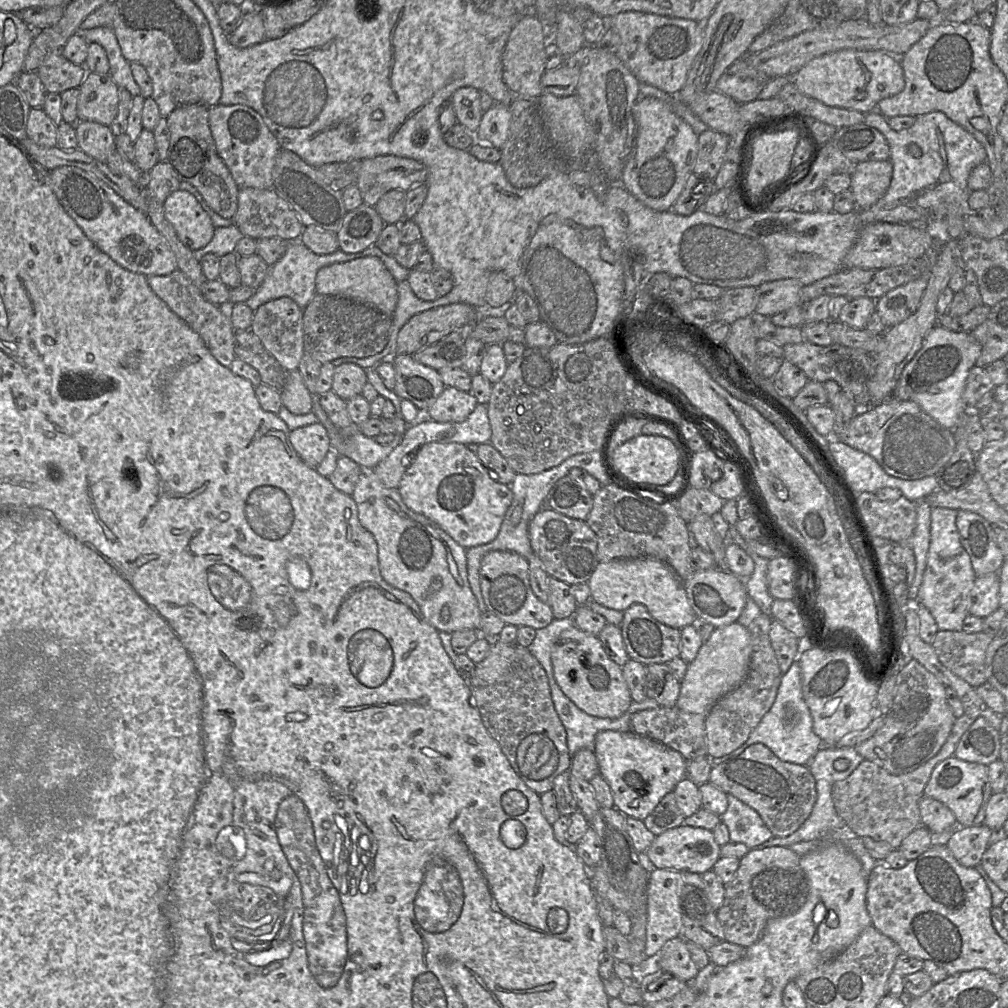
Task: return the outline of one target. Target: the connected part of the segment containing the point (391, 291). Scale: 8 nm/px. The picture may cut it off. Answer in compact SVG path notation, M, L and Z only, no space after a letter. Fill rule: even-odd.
M375 256L360 257L321 268L316 275L315 289L317 294L345 296L389 316L393 315L398 302L397 282L381 259Z

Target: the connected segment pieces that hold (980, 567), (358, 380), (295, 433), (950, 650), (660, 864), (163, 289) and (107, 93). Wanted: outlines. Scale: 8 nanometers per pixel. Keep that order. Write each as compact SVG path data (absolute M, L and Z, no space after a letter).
M959 510L956 526L976 577L998 572L1004 556L996 544L993 525L979 514Z
M344 363L335 367L331 390L344 400L362 393L367 383L367 370L354 364Z
M319 422L290 431L289 440L298 456L312 468L316 468L331 449L328 432Z
M939 630L931 646L947 669L977 688L987 681L985 654L992 639L983 631Z
M682 824L656 836L645 854L658 869L703 874L712 870L721 857L720 847L715 841L712 830Z
M179 269L165 276L147 276L152 291L181 318L203 340L214 358L224 367L229 368L236 360L236 331L231 323L229 313L208 302L201 290Z
M88 72L78 88L79 121L91 121L109 127L118 112L118 88L109 74L98 75Z

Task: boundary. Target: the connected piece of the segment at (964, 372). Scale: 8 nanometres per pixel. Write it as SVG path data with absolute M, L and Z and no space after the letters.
M940 325L926 335L921 349L904 367L892 397L917 403L940 425L953 430L965 407L963 391L969 371L976 365L982 347L971 333L954 332Z

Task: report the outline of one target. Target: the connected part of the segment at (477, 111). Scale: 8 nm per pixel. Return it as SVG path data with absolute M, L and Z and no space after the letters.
M461 87L452 94L450 102L455 111L457 123L476 132L484 113L480 105L480 92L474 87Z

